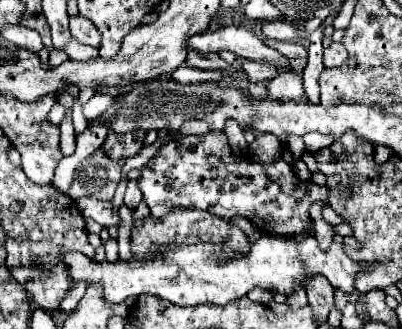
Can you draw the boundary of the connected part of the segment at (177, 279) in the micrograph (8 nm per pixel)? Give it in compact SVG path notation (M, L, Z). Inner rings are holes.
M262 234L254 244L250 244L248 254L226 260L222 258L222 250L212 244L176 244L176 246L160 246L160 256L150 260L132 260L132 262L94 262L92 258L78 252L62 252L66 272L70 278L70 288L78 282L86 286L100 284L104 288L106 302L118 304L126 298L134 298L140 294L152 294L160 300L168 300L176 306L196 306L196 304L216 304L226 306L238 298L244 298L252 288L262 288L272 294L290 296L296 288L308 288L310 280L316 276L324 276L332 290L342 290L346 294L354 292L354 284L360 272L370 272L372 266L354 262L348 258L340 242L332 242L328 250L322 250L316 238L304 238L296 242L292 236L274 236Z

